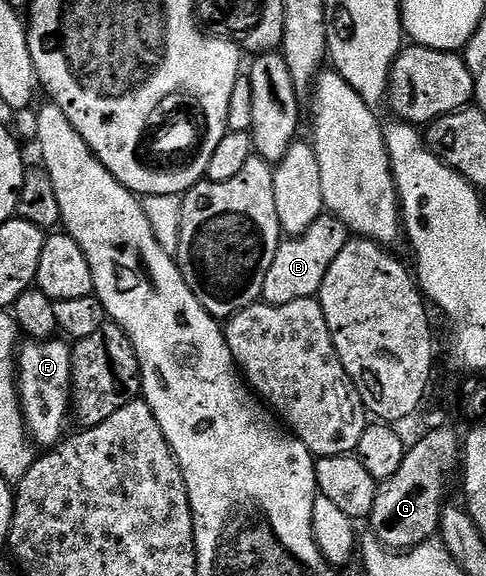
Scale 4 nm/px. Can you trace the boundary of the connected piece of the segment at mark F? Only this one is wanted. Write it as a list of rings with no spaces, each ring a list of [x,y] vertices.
[[[59,337],[49,338],[47,340],[25,341],[23,345],[19,347],[16,360],[16,388],[20,391],[20,411],[24,413],[24,426],[28,429],[29,439],[31,439],[37,447],[44,446],[40,448],[51,448],[55,446],[57,442],[65,437],[66,431],[64,431],[64,425],[67,424],[68,418],[70,422],[70,415],[72,414],[72,346]]]

